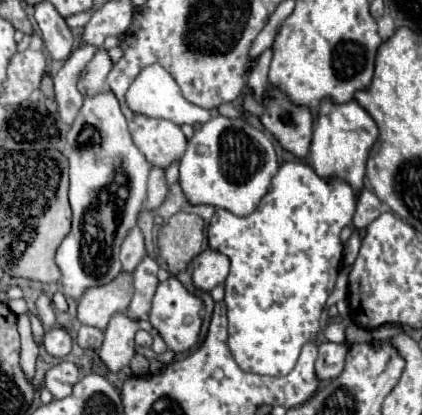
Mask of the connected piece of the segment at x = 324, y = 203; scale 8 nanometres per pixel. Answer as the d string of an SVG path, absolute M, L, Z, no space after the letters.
M285 162L281 164L279 172L273 176L271 182L271 190L261 198L261 202L257 204L255 212L249 216L235 216L229 210L217 208L207 230L208 246L213 250L219 250L223 254L229 256L231 260L231 272L225 280L225 304L227 304L227 318L229 318L229 348L231 354L235 358L235 362L245 370L245 372L255 372L255 374L269 374L269 376L283 376L289 374L293 370L293 366L297 364L299 352L303 348L303 344L315 340L317 332L319 332L319 318L323 312L323 306L329 298L329 294L333 292L337 274L339 274L339 258L343 254L343 242L339 238L341 230L345 226L353 224L353 214L355 214L355 194L353 188L341 180L341 178L321 178L315 174L315 170L311 168L311 164L301 164L301 162Z

